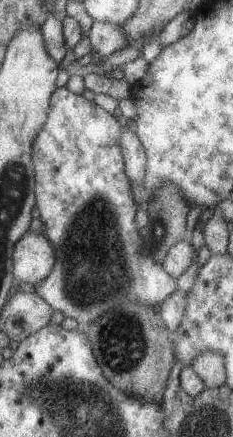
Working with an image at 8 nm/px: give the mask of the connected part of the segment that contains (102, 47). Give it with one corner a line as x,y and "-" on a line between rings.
92,21
88,35
93,53
100,57
117,57
119,50
125,46
125,37
119,25

